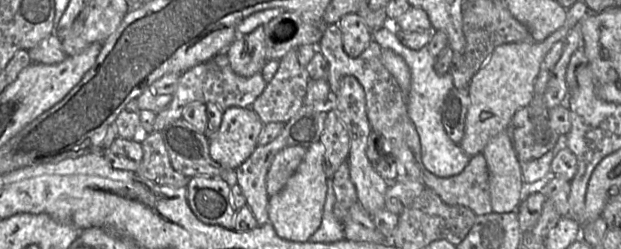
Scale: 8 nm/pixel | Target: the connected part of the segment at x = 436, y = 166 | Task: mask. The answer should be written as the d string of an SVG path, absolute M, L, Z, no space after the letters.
M388 17L382 28L372 32L372 39L383 49L391 49L404 58L411 71L411 86L407 95L408 115L420 138L421 160L424 167L433 175L448 178L460 174L468 165L470 158L447 135L442 122L442 106L445 97L454 88L450 72L439 75L434 70L435 58L428 46L413 50L404 46L396 35L396 28L389 22Z

